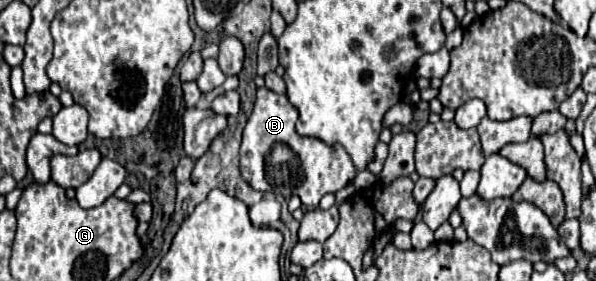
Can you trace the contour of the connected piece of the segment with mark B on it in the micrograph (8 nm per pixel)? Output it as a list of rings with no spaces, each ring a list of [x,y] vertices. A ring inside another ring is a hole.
[[[257,89],[253,113],[243,129],[243,141],[239,149],[241,175],[257,191],[275,191],[285,199],[299,195],[305,207],[317,207],[325,193],[337,193],[357,175],[351,165],[351,157],[341,145],[325,145],[319,139],[301,137],[295,131],[297,111],[285,95],[271,93],[269,89]]]

